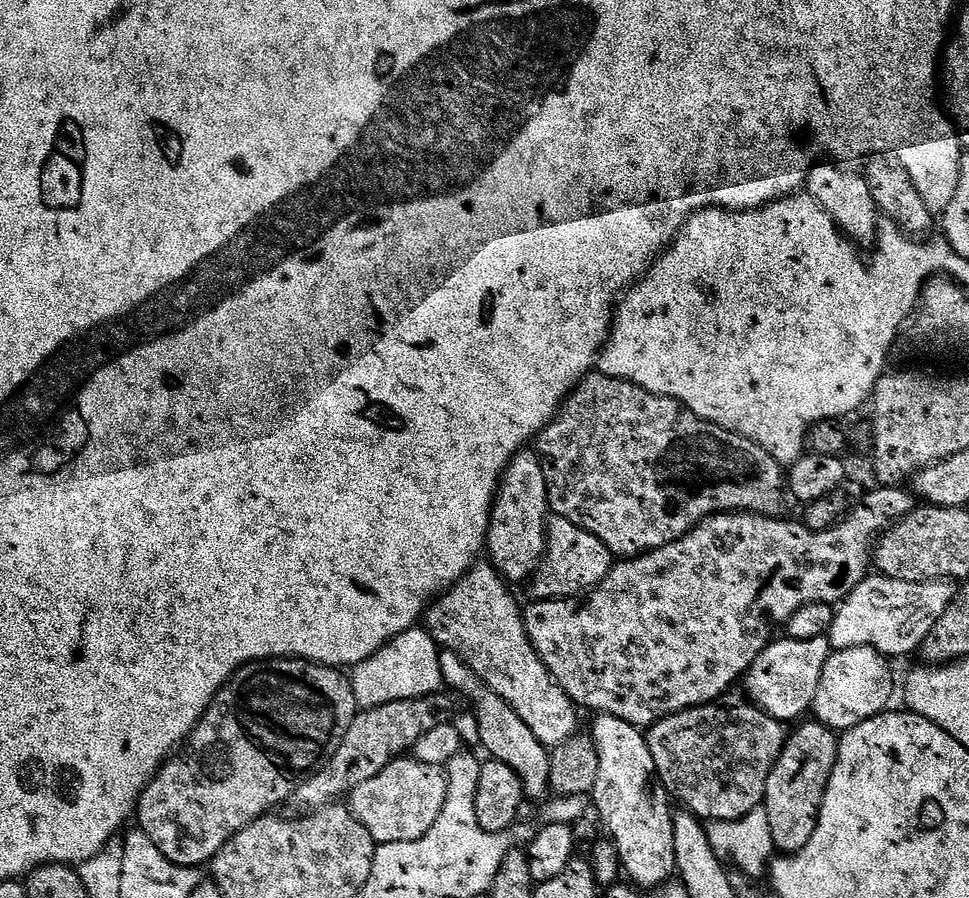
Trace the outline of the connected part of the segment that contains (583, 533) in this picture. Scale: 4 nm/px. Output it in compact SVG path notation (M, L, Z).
M555 514L549 515L546 531L548 546L534 577L534 585L541 597L576 598L609 579L614 557L603 542L594 538L594 534Z

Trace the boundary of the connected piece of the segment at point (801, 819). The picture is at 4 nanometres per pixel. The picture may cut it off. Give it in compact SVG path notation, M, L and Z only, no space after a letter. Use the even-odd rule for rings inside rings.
M801 723L801 728L797 732L795 729L789 735L786 746L774 770L770 770L770 778L766 782L762 806L770 818L770 834L776 843L776 852L780 854L797 852L802 850L802 846L806 846L806 842L810 842L816 829L820 803L826 794L830 774L834 770L837 733L825 724L811 723Z

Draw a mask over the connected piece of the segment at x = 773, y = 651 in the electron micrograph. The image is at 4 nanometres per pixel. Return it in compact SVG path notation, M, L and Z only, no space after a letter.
M815 634L803 639L773 639L772 643L762 650L762 654L758 654L758 658L743 677L743 687L752 703L776 720L799 721L799 716L811 709L814 694L818 690L818 678L822 678L822 670L829 658L827 635Z

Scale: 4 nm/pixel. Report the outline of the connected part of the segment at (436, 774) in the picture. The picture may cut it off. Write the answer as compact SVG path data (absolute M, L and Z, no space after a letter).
M397 758L389 762L382 771L374 774L370 782L362 782L350 793L350 811L356 816L356 820L370 832L377 845L393 844L394 842L410 842L427 834L438 822L439 812L446 802L446 786L448 785L448 773L438 765L428 765L415 758Z

